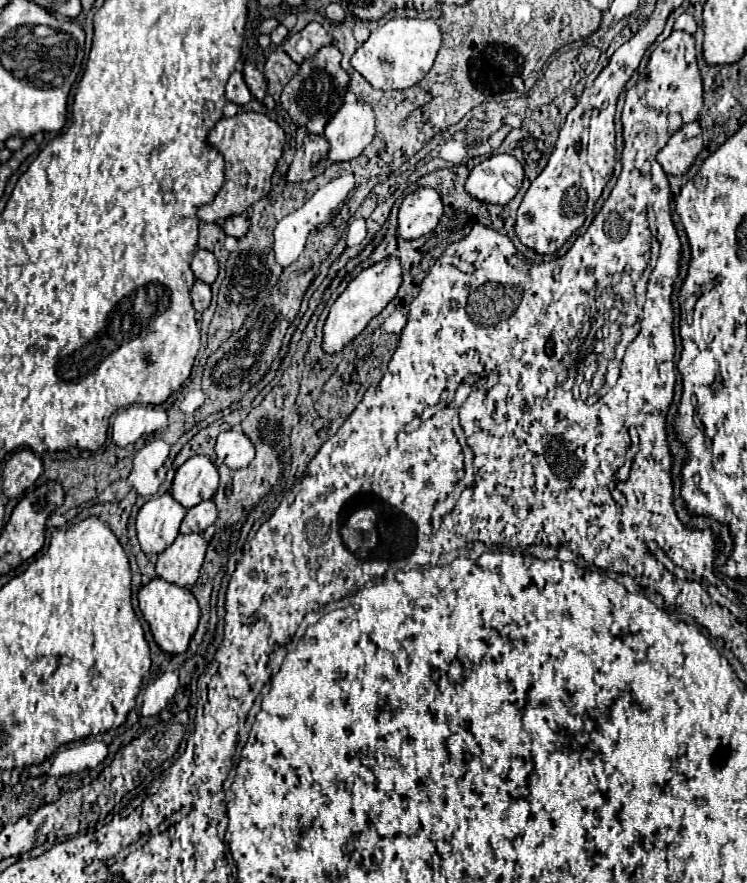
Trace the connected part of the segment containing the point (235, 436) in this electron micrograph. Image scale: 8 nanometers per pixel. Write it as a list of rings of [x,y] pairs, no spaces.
[[[233,428],[233,430],[223,430],[219,436],[217,436],[217,444],[215,444],[215,452],[217,452],[217,458],[227,464],[229,468],[233,470],[239,470],[239,468],[245,468],[253,458],[255,458],[255,448],[253,444],[249,442],[249,438]]]

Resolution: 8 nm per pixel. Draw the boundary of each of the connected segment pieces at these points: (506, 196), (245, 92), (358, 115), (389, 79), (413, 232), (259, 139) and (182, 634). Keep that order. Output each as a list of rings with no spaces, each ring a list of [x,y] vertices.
[[[495,154],[477,164],[465,180],[471,198],[489,204],[507,204],[521,188],[523,166],[511,154]]]
[[[239,70],[231,74],[231,78],[227,82],[225,96],[227,96],[229,102],[233,102],[237,106],[243,106],[243,104],[247,104],[253,98],[251,92],[249,92],[249,88],[247,88],[247,84],[245,84],[245,80],[243,80],[243,74]]]
[[[367,102],[343,104],[325,126],[325,138],[331,146],[329,160],[349,162],[357,158],[375,134],[373,108]]]
[[[393,18],[381,28],[373,30],[369,40],[363,42],[351,56],[351,66],[377,90],[411,88],[431,70],[441,46],[441,32],[433,18],[409,20]]]
[[[419,188],[407,194],[397,214],[397,232],[405,240],[417,240],[435,230],[443,214],[441,196],[433,188]]]
[[[239,112],[233,118],[221,118],[207,134],[207,142],[225,158],[225,182],[215,200],[201,206],[197,216],[203,222],[221,222],[233,214],[243,214],[253,202],[261,200],[271,190],[271,174],[283,154],[285,132],[265,114]]]
[[[153,578],[139,590],[137,598],[139,598],[139,610],[145,622],[149,624],[157,646],[169,654],[183,654],[189,648],[189,640],[195,634],[199,622],[199,606],[191,590],[169,584],[163,578]]]

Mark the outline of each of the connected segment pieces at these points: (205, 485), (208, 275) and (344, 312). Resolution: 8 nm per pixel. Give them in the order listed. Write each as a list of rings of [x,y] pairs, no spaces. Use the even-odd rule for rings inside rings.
[[[193,456],[175,472],[171,496],[183,508],[193,508],[201,500],[213,498],[217,482],[219,474],[215,464],[207,456]]]
[[[197,250],[191,262],[191,270],[195,278],[203,280],[205,284],[213,284],[217,278],[217,258],[209,250]]]
[[[385,258],[367,270],[363,270],[355,280],[349,282],[349,286],[343,290],[343,294],[335,300],[335,304],[329,310],[329,316],[323,326],[323,340],[321,348],[327,354],[341,352],[357,334],[365,330],[365,326],[375,318],[397,294],[401,286],[401,264],[399,258]]]

